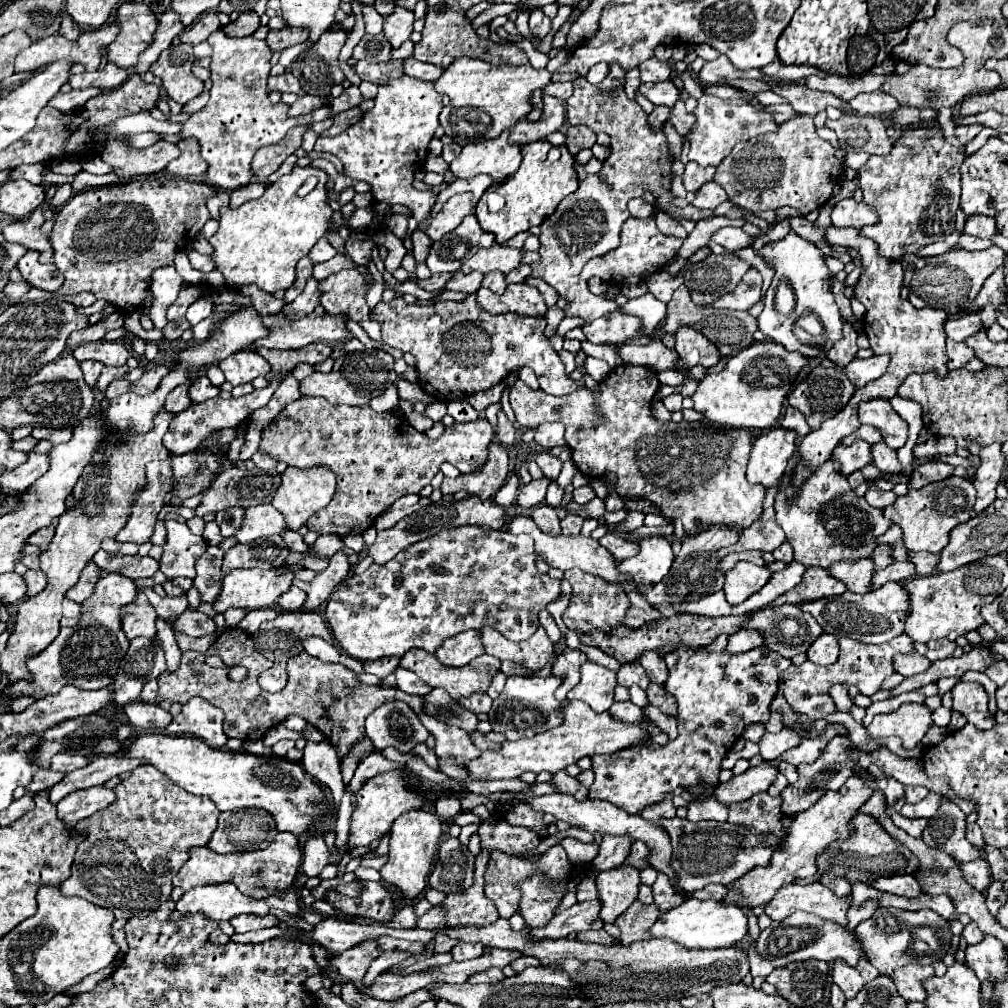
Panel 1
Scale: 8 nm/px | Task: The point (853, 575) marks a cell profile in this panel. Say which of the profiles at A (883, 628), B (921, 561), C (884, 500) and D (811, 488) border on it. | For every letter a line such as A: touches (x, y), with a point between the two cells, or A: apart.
A: touches (859, 593)
B: apart
C: apart
D: touches (849, 561)

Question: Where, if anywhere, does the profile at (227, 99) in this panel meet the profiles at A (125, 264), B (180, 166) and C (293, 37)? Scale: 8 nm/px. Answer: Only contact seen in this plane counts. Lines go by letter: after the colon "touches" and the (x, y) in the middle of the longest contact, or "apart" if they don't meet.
A: touches (210, 184)
B: touches (199, 152)
C: touches (268, 46)

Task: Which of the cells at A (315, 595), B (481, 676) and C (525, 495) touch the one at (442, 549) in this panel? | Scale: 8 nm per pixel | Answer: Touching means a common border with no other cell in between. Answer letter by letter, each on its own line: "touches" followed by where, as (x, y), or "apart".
A: touches (339, 585)
B: touches (417, 648)
C: apart

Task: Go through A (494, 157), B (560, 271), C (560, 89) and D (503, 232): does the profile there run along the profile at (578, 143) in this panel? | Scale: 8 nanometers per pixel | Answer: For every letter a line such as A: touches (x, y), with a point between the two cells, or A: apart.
A: apart
B: touches (585, 126)
C: apart
D: touches (569, 150)

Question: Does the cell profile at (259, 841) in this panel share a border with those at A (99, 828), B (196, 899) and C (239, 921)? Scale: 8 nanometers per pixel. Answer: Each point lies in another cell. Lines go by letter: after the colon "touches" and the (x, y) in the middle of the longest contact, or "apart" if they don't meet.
A: touches (214, 830)
B: apart
C: apart

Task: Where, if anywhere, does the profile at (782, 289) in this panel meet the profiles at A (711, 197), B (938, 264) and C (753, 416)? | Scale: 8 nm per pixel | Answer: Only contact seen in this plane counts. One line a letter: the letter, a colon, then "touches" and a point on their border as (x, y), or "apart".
A: apart
B: apart
C: touches (785, 346)

